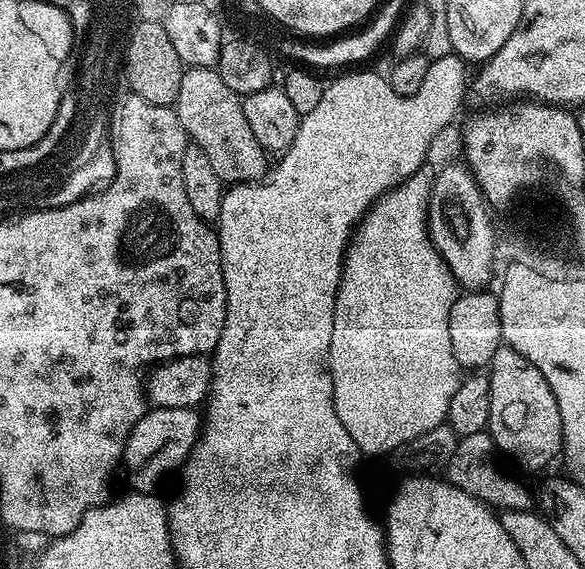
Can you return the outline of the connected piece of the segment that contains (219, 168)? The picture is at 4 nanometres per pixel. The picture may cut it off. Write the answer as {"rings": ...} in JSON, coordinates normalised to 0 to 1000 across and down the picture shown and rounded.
{"rings":[[[320,118],[308,137],[308,165],[297,176],[294,188],[303,197],[308,221],[315,221],[320,241],[337,260],[349,264],[349,271],[356,271],[356,286],[368,295],[381,325],[398,327],[422,320],[441,320],[456,308],[458,269],[448,262],[444,250],[438,250],[438,243],[431,237],[431,227],[424,223],[424,214],[417,209],[410,169],[383,148],[383,141],[366,120]]]}

